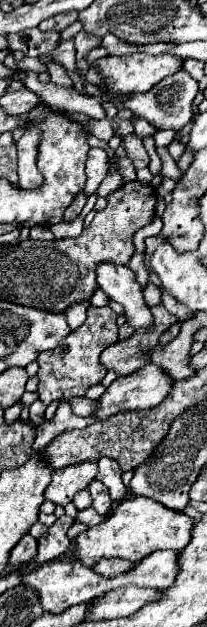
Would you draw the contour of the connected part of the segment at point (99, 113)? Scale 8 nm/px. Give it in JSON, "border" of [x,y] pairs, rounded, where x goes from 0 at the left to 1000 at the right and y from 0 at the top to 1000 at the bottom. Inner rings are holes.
{"border":[[[126,113],[97,126],[135,142],[184,148],[242,171],[329,177],[329,180],[406,180],[444,190],[502,190],[512,177],[483,167],[464,155],[435,155],[396,145],[367,145],[357,139],[280,139],[261,132],[193,132],[184,120],[164,113]]]}

